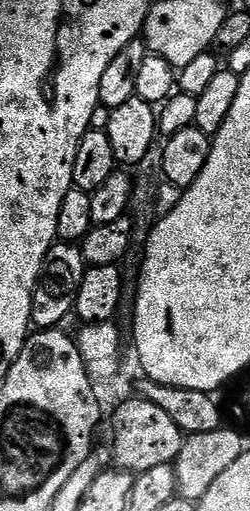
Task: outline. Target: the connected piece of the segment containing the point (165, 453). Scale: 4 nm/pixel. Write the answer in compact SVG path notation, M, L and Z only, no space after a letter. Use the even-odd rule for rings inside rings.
M142 396L131 397L110 415L113 462L118 469L142 472L157 464L174 463L183 447L184 433L167 412Z

